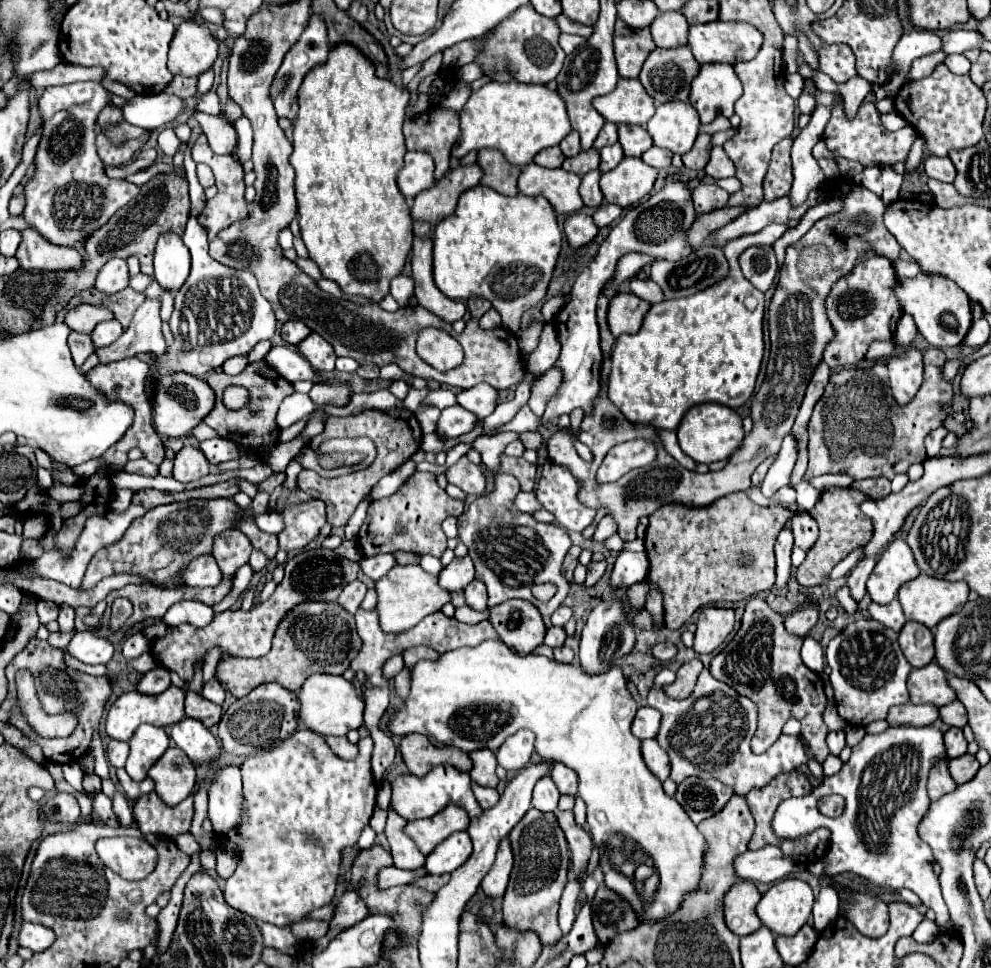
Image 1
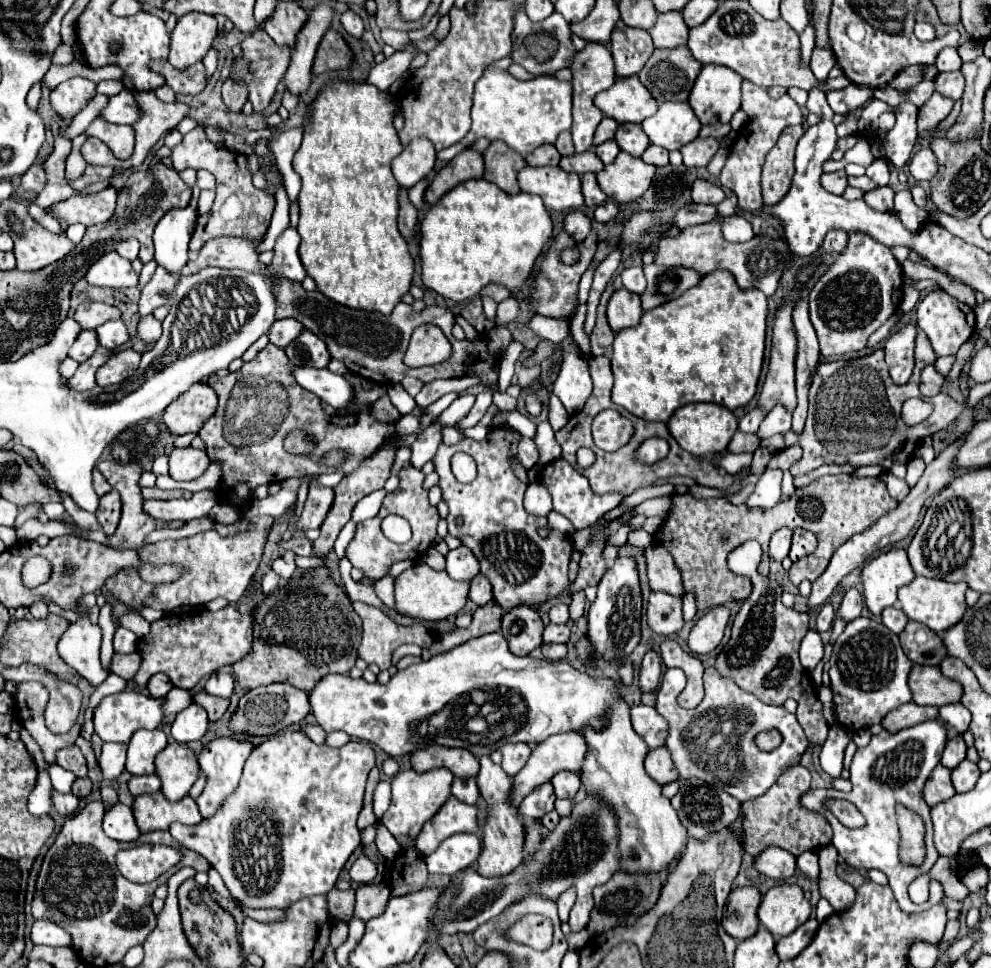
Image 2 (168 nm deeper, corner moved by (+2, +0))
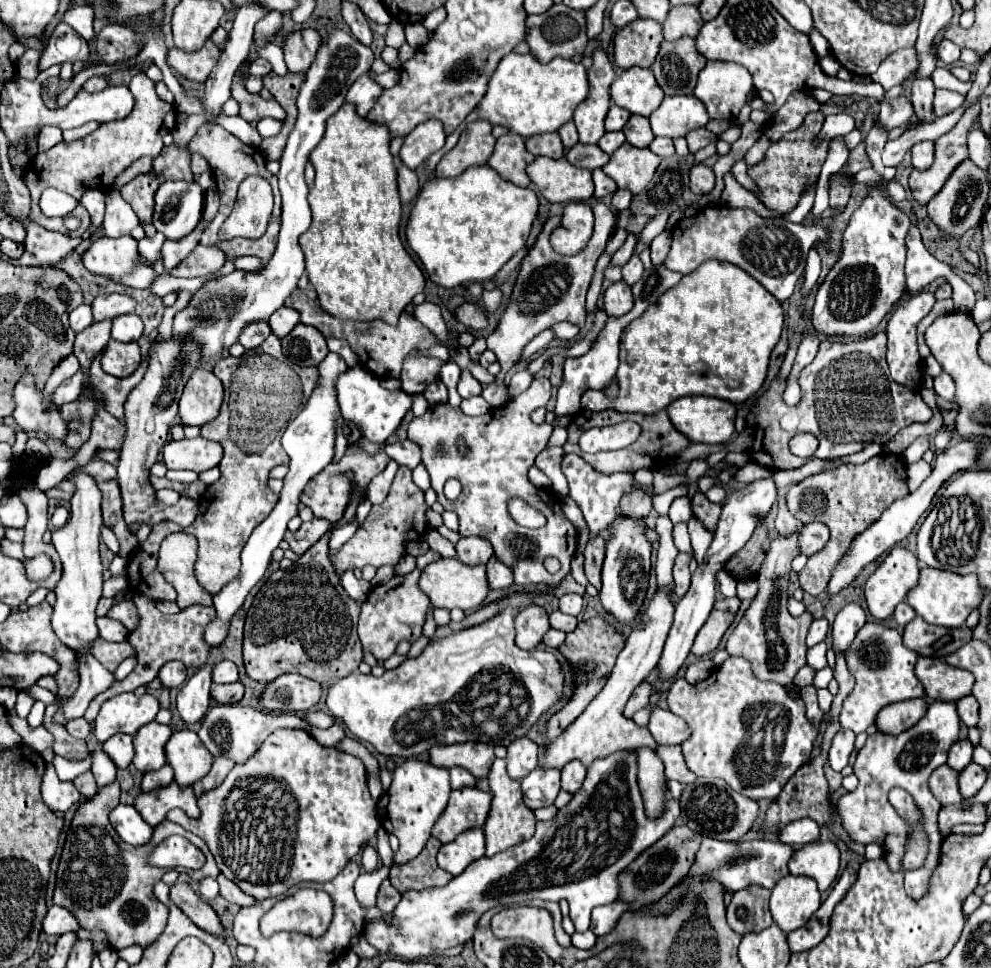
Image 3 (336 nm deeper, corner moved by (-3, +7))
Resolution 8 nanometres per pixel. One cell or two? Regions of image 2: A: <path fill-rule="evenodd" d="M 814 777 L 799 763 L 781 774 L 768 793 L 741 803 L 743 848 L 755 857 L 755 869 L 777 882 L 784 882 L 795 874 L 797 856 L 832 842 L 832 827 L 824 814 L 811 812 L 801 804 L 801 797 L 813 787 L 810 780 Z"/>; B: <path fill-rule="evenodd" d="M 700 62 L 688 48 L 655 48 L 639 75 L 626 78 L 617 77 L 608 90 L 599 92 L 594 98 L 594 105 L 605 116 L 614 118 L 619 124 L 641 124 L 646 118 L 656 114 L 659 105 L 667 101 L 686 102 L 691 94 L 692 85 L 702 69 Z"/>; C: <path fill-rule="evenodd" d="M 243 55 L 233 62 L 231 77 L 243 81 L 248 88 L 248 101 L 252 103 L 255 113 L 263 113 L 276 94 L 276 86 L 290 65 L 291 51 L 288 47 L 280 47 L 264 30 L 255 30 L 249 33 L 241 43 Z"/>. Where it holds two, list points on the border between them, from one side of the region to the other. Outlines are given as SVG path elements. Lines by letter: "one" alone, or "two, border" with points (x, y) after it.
A: two, border (755, 857), (765, 848), (771, 847), (785, 849), (795, 857)
B: two, border (639, 75), (639, 81), (659, 104)
C: one

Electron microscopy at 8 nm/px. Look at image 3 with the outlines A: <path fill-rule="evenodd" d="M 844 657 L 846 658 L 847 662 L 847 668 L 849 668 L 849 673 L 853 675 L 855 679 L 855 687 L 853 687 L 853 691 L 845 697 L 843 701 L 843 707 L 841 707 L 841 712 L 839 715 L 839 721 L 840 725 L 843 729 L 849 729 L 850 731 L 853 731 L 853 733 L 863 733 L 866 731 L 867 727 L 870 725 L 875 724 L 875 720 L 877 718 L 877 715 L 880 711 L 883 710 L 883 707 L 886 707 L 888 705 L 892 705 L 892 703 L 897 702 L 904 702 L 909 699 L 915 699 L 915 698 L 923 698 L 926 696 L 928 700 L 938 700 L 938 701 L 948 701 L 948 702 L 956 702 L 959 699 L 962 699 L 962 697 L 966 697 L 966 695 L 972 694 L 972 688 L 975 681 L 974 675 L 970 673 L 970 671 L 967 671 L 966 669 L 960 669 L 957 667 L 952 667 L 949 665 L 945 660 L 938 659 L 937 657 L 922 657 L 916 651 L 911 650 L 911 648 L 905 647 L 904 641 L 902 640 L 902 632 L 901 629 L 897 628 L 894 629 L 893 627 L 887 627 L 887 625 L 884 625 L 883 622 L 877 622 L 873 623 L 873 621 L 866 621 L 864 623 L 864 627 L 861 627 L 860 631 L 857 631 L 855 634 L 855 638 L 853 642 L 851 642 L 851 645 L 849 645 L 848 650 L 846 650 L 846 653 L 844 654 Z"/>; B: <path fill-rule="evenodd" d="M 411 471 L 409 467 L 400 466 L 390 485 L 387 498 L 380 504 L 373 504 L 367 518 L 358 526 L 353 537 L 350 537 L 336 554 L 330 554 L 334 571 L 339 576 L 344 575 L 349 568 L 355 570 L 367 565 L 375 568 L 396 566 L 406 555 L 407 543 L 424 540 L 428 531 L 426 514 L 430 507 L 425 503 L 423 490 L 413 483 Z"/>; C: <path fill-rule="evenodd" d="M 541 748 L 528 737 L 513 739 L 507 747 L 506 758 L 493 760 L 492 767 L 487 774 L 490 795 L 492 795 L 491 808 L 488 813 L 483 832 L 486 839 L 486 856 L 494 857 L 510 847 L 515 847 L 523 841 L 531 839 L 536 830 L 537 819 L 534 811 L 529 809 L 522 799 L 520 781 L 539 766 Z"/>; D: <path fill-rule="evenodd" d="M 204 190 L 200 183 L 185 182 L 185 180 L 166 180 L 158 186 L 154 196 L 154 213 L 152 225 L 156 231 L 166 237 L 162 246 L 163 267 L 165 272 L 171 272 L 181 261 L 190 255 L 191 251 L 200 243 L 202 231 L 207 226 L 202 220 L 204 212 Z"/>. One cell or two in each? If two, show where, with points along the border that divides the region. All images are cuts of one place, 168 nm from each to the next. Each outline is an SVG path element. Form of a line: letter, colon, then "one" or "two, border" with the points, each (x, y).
A: two, border (920, 656), (915, 662), (914, 675), (922, 686), (925, 695)
B: one
C: two, border (506, 758), (506, 772), (519, 782)
D: two, border (201, 219), (197, 226), (188, 234), (181, 238), (166, 240)

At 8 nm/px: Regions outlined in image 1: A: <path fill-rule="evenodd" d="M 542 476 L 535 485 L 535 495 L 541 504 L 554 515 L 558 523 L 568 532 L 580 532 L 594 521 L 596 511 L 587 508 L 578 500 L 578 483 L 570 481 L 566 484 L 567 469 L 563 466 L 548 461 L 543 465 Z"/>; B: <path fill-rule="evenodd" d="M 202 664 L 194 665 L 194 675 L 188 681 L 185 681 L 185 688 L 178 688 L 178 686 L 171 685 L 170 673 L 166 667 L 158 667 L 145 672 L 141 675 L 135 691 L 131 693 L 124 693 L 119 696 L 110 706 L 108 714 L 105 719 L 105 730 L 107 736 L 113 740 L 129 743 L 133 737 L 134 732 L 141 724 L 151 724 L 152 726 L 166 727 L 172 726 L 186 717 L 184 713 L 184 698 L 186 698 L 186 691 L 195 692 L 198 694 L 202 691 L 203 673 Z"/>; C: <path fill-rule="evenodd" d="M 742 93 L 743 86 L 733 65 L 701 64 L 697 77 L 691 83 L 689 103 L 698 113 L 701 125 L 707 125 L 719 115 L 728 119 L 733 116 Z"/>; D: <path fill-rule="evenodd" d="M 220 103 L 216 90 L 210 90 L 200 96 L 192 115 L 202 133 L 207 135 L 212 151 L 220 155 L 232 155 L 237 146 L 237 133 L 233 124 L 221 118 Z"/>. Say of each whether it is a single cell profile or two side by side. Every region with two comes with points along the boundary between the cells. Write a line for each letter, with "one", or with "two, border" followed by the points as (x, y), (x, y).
A: one
B: two, border (170, 686), (157, 694), (144, 694), (135, 691)
C: one
D: two, border (194, 109), (212, 115), (220, 115)

